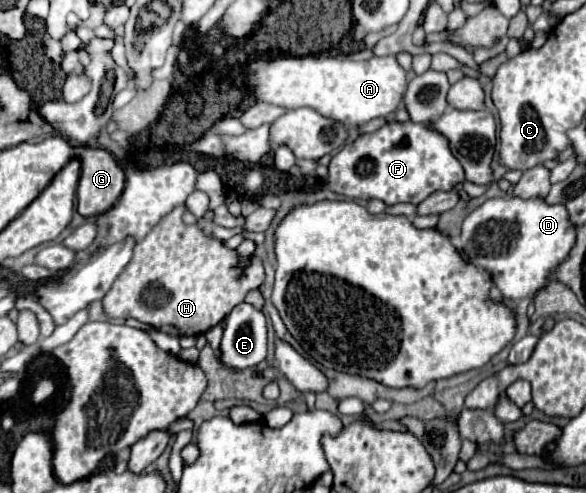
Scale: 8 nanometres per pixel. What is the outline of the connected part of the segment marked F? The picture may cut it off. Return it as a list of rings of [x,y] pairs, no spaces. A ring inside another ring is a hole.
[[[387,123],[373,133],[363,133],[353,143],[345,145],[329,163],[329,189],[351,199],[381,199],[387,205],[415,203],[433,195],[435,191],[451,191],[457,183],[463,183],[463,167],[451,155],[449,143],[443,135],[427,129],[423,123]]]

